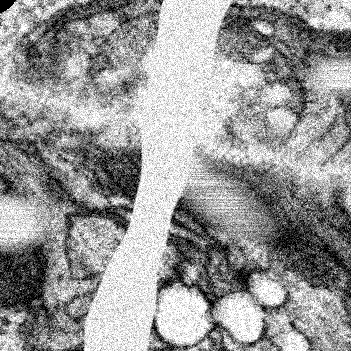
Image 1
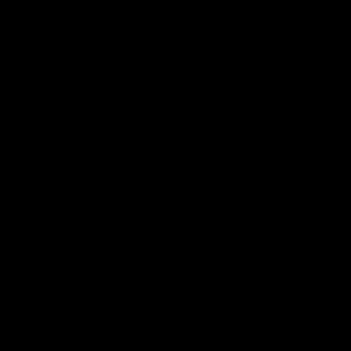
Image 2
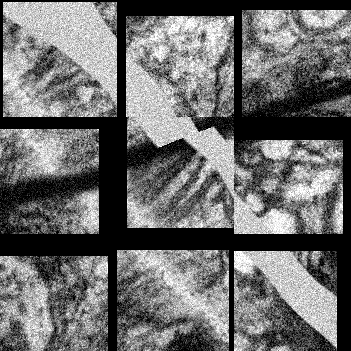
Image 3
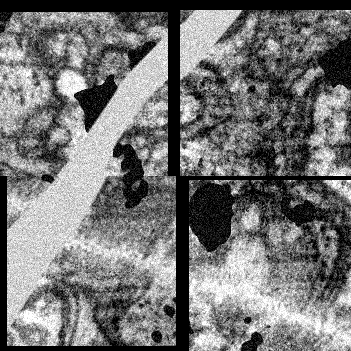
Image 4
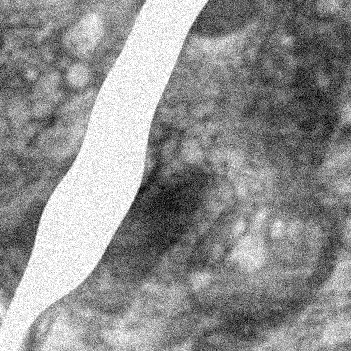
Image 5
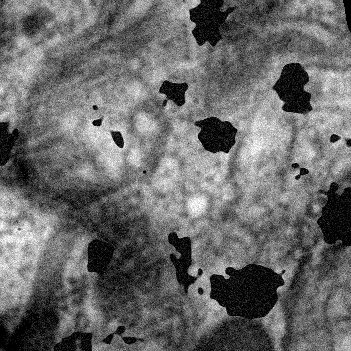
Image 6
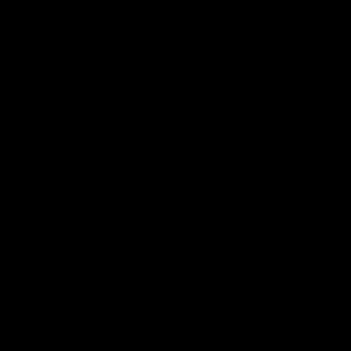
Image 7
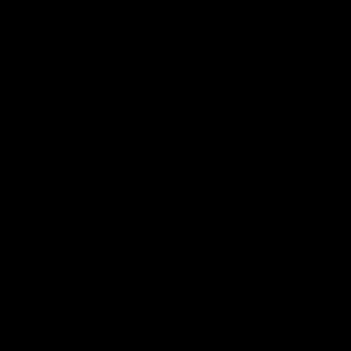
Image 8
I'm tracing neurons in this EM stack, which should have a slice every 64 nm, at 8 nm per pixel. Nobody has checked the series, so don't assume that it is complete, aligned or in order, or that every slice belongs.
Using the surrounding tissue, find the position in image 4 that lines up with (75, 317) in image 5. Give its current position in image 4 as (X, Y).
(90, 319)

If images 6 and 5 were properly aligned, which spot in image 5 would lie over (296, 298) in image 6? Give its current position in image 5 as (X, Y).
(86, 0)

